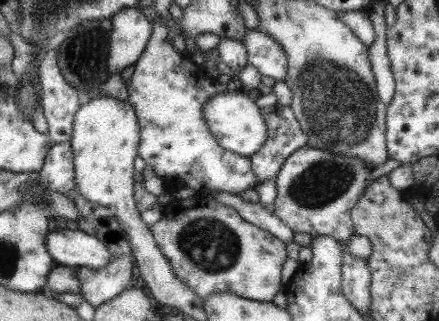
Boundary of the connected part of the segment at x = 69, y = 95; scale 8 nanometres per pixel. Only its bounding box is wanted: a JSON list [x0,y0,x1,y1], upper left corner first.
[36,47,81,144]

